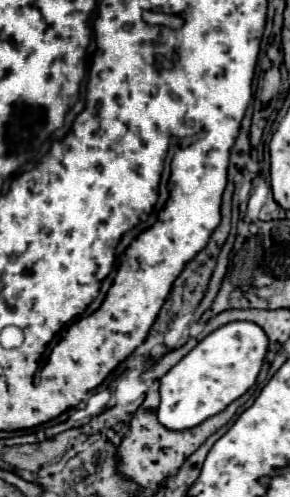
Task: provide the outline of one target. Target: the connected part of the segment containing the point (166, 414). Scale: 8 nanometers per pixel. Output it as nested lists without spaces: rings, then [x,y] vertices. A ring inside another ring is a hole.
[[[232,321],[216,329],[160,379],[158,421],[170,431],[184,431],[224,411],[256,383],[266,349],[268,337],[256,323]]]

